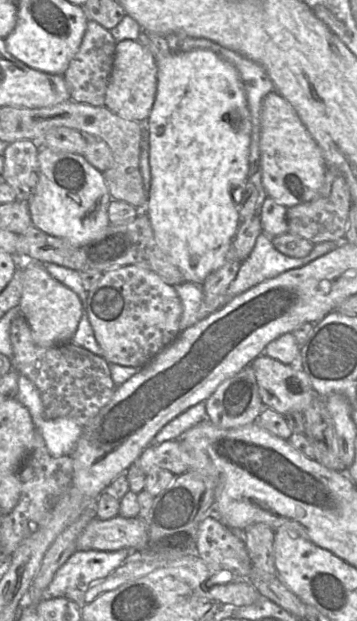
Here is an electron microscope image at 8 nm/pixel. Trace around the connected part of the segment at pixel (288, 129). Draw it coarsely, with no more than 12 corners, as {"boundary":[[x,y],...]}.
{"boundary":[[263,99],[259,147],[267,196],[316,197],[326,161],[293,106]]}

